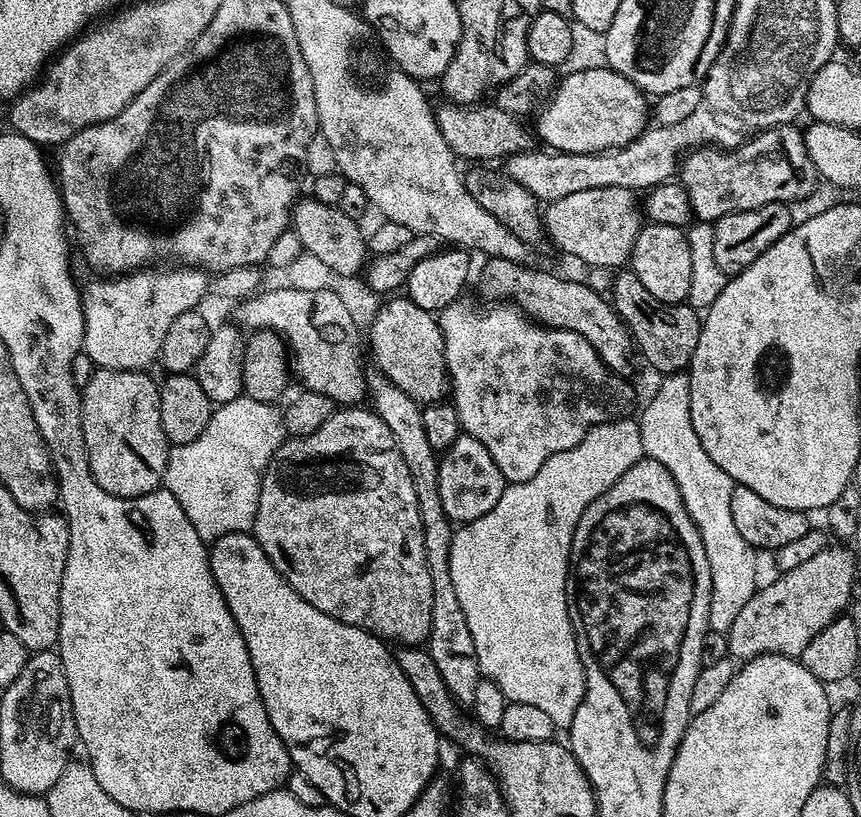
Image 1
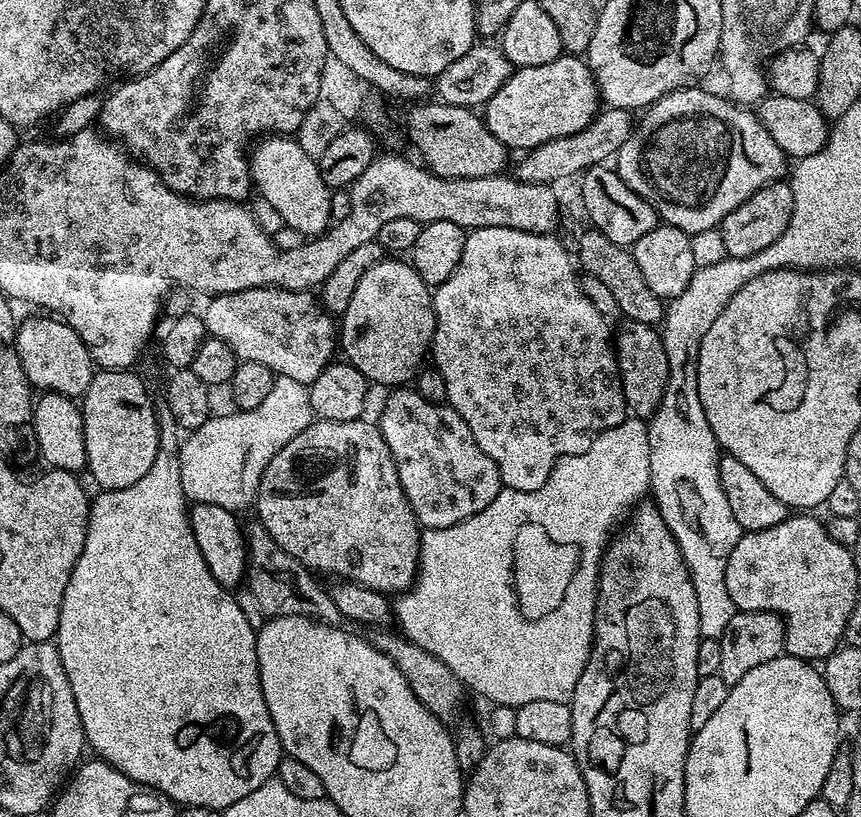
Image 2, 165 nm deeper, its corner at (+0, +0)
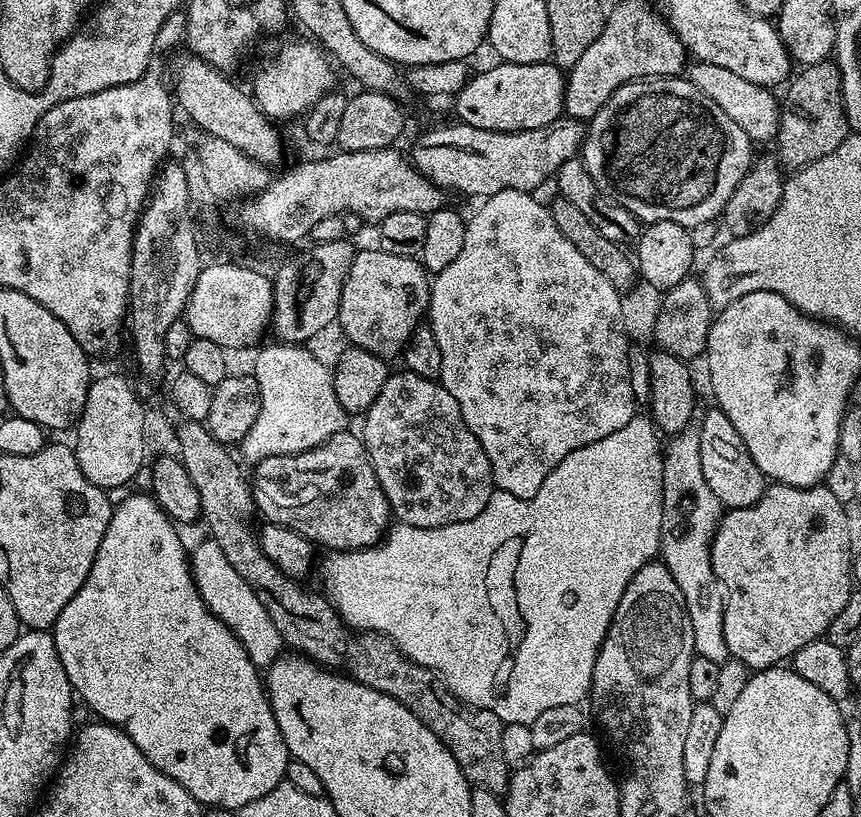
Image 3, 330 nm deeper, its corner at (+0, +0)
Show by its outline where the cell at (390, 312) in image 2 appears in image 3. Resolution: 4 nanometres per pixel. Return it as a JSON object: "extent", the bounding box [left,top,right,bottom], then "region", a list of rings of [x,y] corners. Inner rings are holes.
{"extent":[338,246,430,358],"region":[[[371,246],[357,251],[354,262],[350,266],[350,274],[346,274],[346,282],[342,286],[340,299],[340,315],[338,328],[344,331],[349,345],[370,350],[370,354],[385,358],[399,357],[404,345],[408,343],[410,334],[421,327],[428,310],[428,294],[430,291],[430,276],[419,259],[402,254],[386,254],[378,246]]]}

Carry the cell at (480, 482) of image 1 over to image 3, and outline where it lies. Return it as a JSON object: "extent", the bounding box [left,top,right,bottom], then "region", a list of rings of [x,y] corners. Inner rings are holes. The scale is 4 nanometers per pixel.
{"extent":[362,370,494,528],"region":[[[400,370],[397,376],[396,373],[389,375],[386,386],[382,386],[382,394],[374,398],[367,412],[363,413],[362,420],[362,439],[374,466],[374,474],[378,474],[378,482],[388,499],[391,515],[399,523],[437,528],[450,526],[454,522],[466,522],[482,514],[494,491],[490,462],[470,426],[466,426],[462,410],[458,410],[458,402],[454,402],[450,390],[446,390],[443,384]]]}

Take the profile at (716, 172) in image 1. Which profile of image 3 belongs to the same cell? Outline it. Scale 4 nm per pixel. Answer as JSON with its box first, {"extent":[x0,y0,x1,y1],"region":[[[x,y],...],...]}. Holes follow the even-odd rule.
{"extent":[582,76,754,229],"region":[[[654,76],[646,80],[626,82],[622,86],[618,86],[618,90],[614,90],[614,94],[610,94],[610,98],[606,98],[606,102],[600,107],[598,114],[594,114],[592,119],[587,121],[582,159],[584,169],[590,174],[590,178],[594,178],[598,190],[610,193],[612,199],[617,200],[622,206],[626,206],[626,210],[630,210],[630,214],[634,214],[637,220],[645,225],[654,222],[678,222],[683,228],[692,229],[699,223],[715,221],[723,213],[726,202],[730,202],[730,194],[734,194],[738,182],[742,182],[746,170],[750,170],[754,159],[752,148],[754,148],[754,142],[746,134],[746,130],[742,130],[742,126],[737,126],[715,102],[710,102],[710,98],[706,98],[706,94],[702,94],[702,90],[695,88],[687,78]]]}

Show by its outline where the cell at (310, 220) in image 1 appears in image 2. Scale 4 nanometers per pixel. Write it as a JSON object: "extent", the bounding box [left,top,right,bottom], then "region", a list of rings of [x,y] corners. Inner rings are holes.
{"extent":[250,134,333,238],"region":[[[268,134],[257,144],[260,145],[251,149],[250,163],[252,183],[259,198],[278,210],[285,228],[298,230],[306,238],[323,235],[333,223],[330,214],[332,192],[326,182],[322,182],[317,157],[306,154],[306,150],[302,150],[296,139],[288,134]]]}

